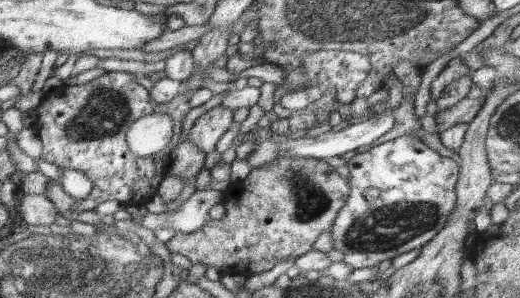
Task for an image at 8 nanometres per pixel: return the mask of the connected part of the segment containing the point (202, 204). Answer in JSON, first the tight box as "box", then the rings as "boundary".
{"box":[139,190,223,231],"boundary":[[[196,190],[187,201],[181,203],[177,211],[166,210],[159,215],[148,213],[139,223],[145,229],[170,227],[176,231],[194,231],[201,229],[208,222],[210,212],[221,207],[223,198],[219,190]]]}

